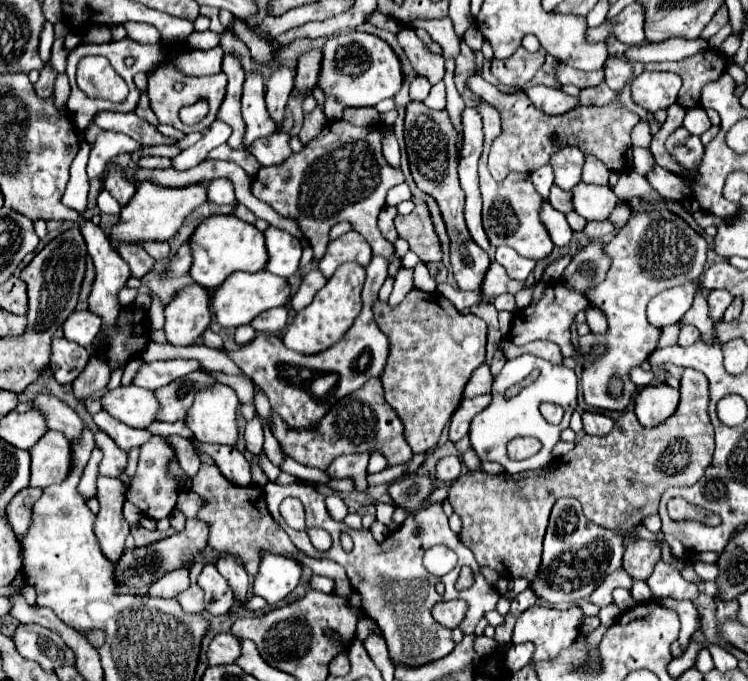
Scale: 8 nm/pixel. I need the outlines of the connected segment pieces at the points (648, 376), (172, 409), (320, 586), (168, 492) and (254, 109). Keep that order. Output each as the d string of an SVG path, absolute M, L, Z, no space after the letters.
M636 368L636 370L632 370L630 378L632 378L632 382L634 382L638 388L642 388L642 386L652 384L652 382L656 380L656 374L654 374L654 372L644 372L642 368Z
M202 368L186 374L184 378L178 378L176 382L156 390L156 398L160 402L160 420L162 422L176 422L184 420L186 412L190 410L194 396L198 390L210 388L216 384L216 378L212 378Z
M314 574L312 576L312 588L314 590L322 590L322 592L326 592L326 594L332 594L334 590L336 590L336 586L334 586L334 580L330 580L330 578L324 578L324 576L318 576L318 574Z
M152 436L150 442L146 442L144 446L140 446L140 460L138 460L138 472L134 476L134 480L128 486L126 492L126 500L130 500L132 504L136 504L146 516L154 518L154 520L162 520L168 518L176 506L176 498L178 498L178 490L176 490L176 482L172 478L168 478L166 474L166 466L168 466L168 458L172 458L172 450L170 446L160 440L160 436Z
M250 72L244 82L242 94L242 116L246 122L246 136L244 136L244 150L250 152L250 146L256 138L266 138L276 132L272 126L272 118L268 118L266 102L264 102L264 84L260 72Z

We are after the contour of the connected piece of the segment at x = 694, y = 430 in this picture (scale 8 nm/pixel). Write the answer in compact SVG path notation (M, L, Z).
M686 368L680 380L680 390L682 390L682 398L676 414L668 418L668 422L652 430L640 426L640 422L636 422L636 414L632 410L626 410L618 418L614 430L608 436L604 438L584 436L582 442L578 442L572 452L554 458L550 466L544 470L498 474L498 476L490 476L484 472L468 472L458 480L454 480L448 490L448 502L452 504L452 510L462 518L462 534L460 534L462 544L474 552L476 562L480 566L484 564L494 570L498 568L502 578L532 580L540 566L542 538L547 530L550 510L556 504L556 500L562 496L572 496L580 500L586 518L602 528L614 530L624 540L624 544L636 542L638 538L634 536L634 526L640 526L646 516L658 514L662 492L672 486L696 484L712 462L714 430L708 418L708 380L702 372Z

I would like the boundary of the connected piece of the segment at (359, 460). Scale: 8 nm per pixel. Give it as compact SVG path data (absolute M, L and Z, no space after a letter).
M352 454L352 456L338 456L332 460L332 464L326 468L326 474L330 478L352 478L356 490L366 490L366 466L368 466L368 454Z

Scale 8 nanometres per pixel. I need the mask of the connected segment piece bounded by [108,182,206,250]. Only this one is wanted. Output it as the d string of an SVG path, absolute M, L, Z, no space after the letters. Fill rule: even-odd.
M144 182L138 186L136 198L128 202L128 206L122 208L120 220L112 226L108 238L112 248L116 250L122 242L128 244L138 244L138 242L166 242L170 240L184 218L200 204L206 202L206 188L202 184L188 186L188 188L162 188L162 186L152 186L150 182Z

